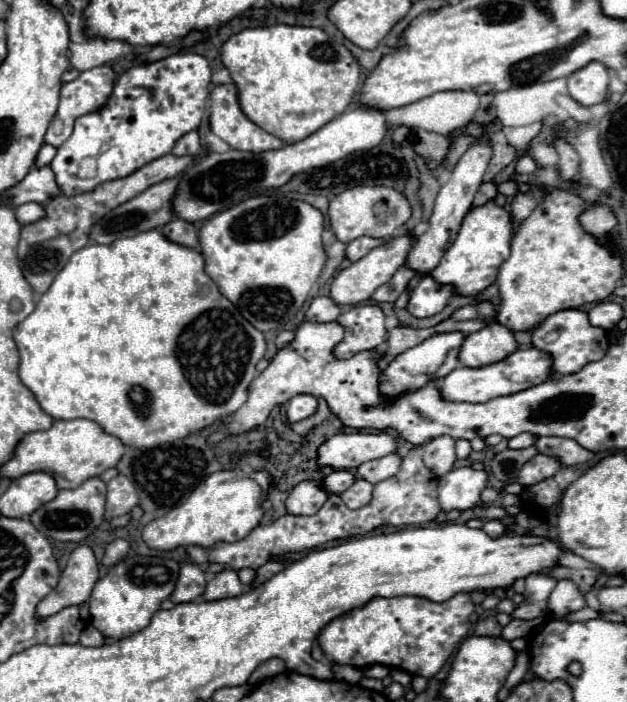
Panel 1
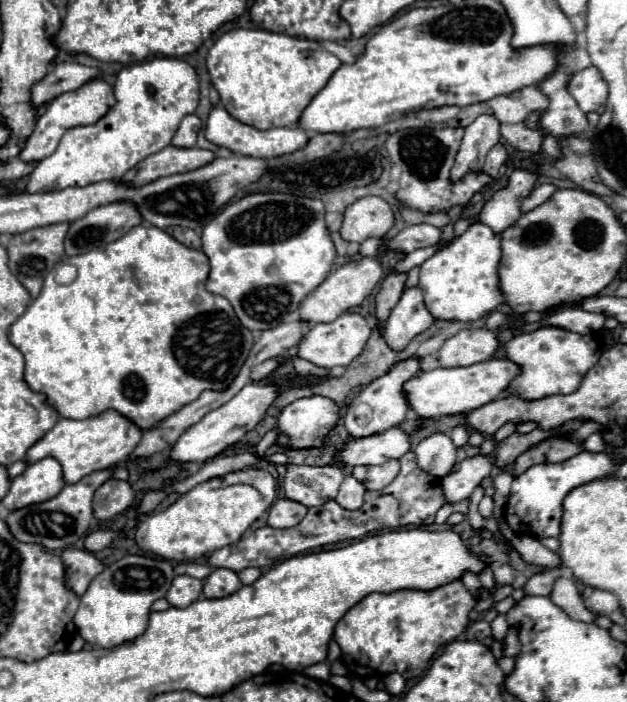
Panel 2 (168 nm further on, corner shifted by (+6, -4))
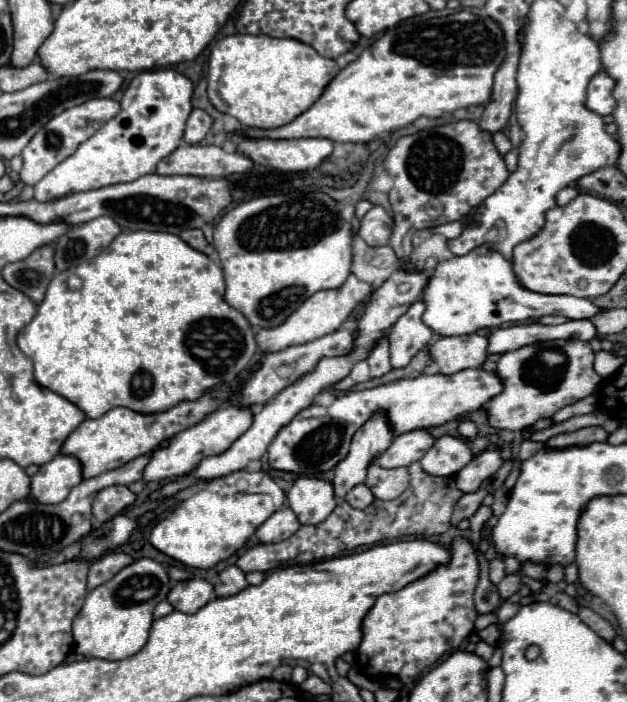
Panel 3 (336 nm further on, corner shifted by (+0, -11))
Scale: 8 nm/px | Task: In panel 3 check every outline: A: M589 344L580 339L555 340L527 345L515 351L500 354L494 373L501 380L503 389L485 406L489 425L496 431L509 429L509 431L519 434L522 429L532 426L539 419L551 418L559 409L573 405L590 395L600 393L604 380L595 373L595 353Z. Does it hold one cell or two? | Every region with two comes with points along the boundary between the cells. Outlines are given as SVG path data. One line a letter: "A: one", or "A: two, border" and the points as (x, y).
A: one

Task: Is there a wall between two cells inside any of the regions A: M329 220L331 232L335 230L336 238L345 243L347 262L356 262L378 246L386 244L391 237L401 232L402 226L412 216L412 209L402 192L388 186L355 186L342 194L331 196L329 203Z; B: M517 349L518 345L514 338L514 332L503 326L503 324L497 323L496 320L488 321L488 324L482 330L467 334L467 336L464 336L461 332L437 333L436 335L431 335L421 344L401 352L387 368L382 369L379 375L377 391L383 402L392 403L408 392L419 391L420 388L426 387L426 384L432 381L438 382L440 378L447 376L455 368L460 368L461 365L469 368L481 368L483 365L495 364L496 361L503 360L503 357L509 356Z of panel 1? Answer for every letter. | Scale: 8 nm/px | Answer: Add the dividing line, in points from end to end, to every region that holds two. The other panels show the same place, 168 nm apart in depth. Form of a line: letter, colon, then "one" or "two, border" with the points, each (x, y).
A: two, border (389, 239), (386, 236), (374, 237), (363, 235), (352, 239), (346, 245)
B: two, border (464, 336), (458, 347), (457, 355), (458, 360), (462, 364)

